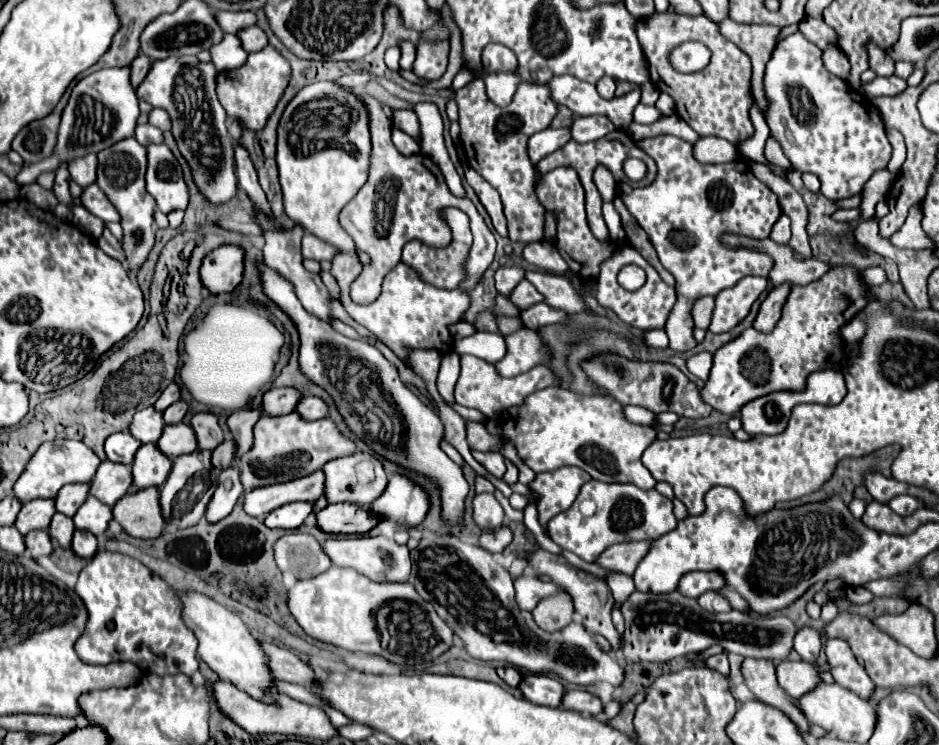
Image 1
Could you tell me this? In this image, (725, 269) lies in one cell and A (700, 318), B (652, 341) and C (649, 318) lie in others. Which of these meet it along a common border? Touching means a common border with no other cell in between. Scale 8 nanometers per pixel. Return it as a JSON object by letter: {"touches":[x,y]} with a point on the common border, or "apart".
{"A":{"touches":[693,306]},"B":{"touches":[668,337]},"C":{"touches":[672,308]}}

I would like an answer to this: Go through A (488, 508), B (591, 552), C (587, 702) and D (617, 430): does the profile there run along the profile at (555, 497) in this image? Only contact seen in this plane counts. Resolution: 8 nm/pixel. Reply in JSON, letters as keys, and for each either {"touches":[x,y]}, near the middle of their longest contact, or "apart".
{"A":"apart","B":{"touches":[566,508]},"C":"apart","D":{"touches":[570,465]}}

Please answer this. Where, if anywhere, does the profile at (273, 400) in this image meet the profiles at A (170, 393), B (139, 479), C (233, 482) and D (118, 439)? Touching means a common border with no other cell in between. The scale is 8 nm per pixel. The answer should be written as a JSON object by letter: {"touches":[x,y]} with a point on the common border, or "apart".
{"A":"apart","B":"apart","C":"apart","D":"apart"}

